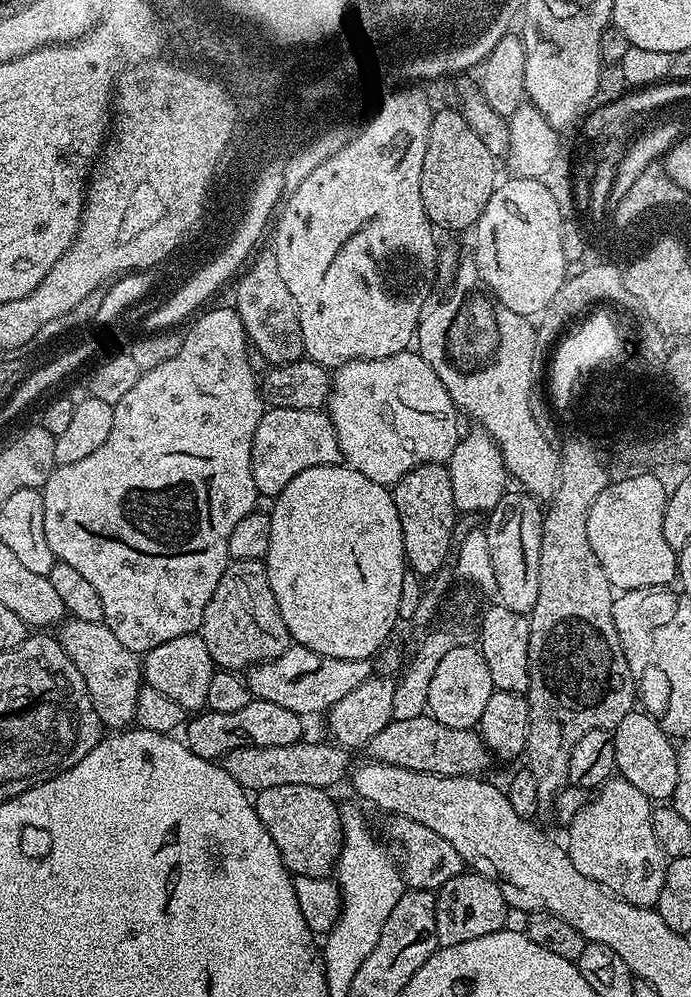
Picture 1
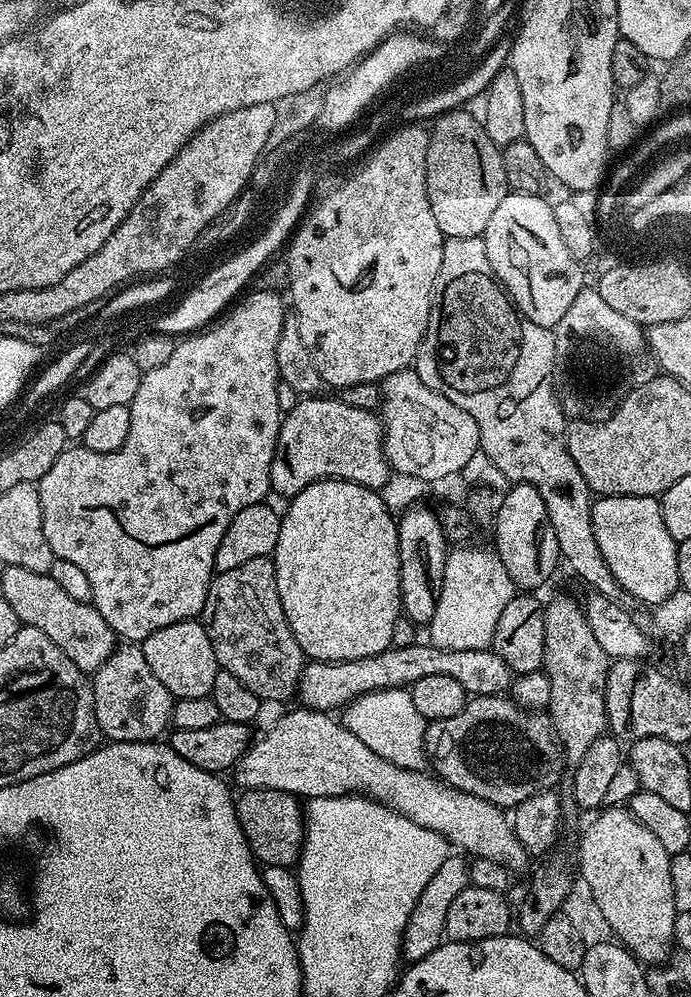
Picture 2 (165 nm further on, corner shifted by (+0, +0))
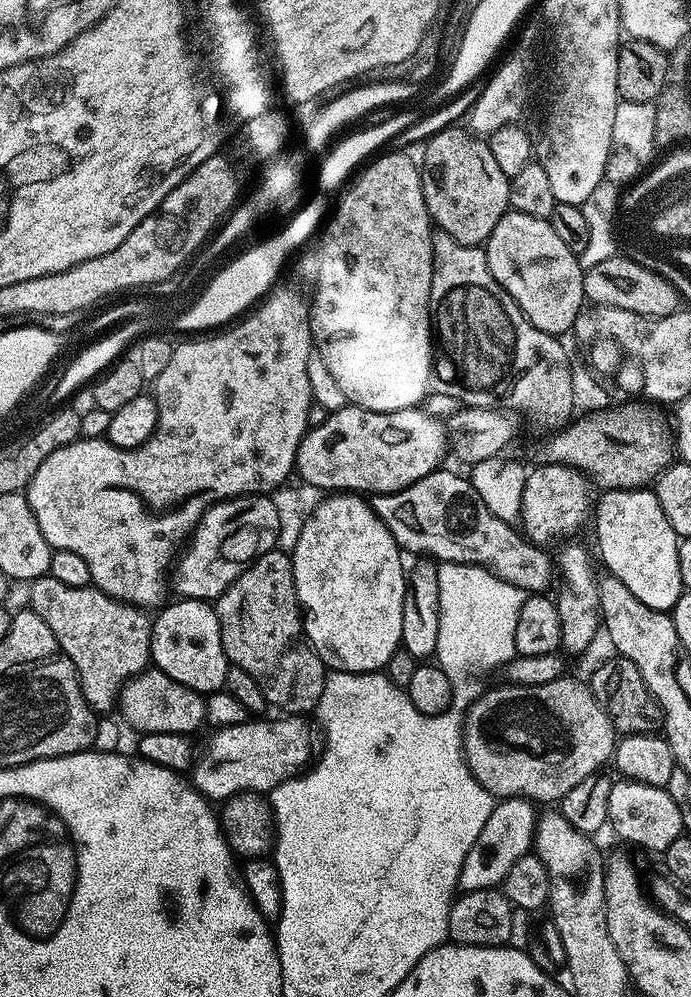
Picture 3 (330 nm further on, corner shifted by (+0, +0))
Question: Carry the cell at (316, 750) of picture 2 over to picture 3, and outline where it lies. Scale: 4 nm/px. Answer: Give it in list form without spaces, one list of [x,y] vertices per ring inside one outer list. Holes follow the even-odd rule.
[[[299,715],[283,718],[250,718],[245,724],[219,729],[208,749],[199,753],[190,772],[191,783],[209,801],[223,802],[239,792],[271,793],[282,782],[301,775],[313,759],[312,728]]]

